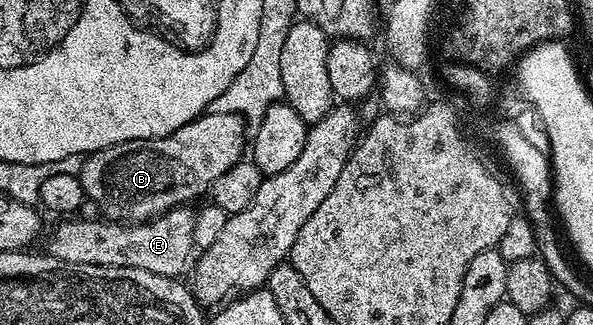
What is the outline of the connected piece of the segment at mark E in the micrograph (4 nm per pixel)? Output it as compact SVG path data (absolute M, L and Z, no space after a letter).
M188 206L172 208L165 216L156 216L141 224L109 222L104 218L83 218L73 224L60 224L48 240L47 251L67 264L137 268L150 270L150 274L179 277L180 271L189 267L194 256L192 243L196 240L196 216L192 210Z

